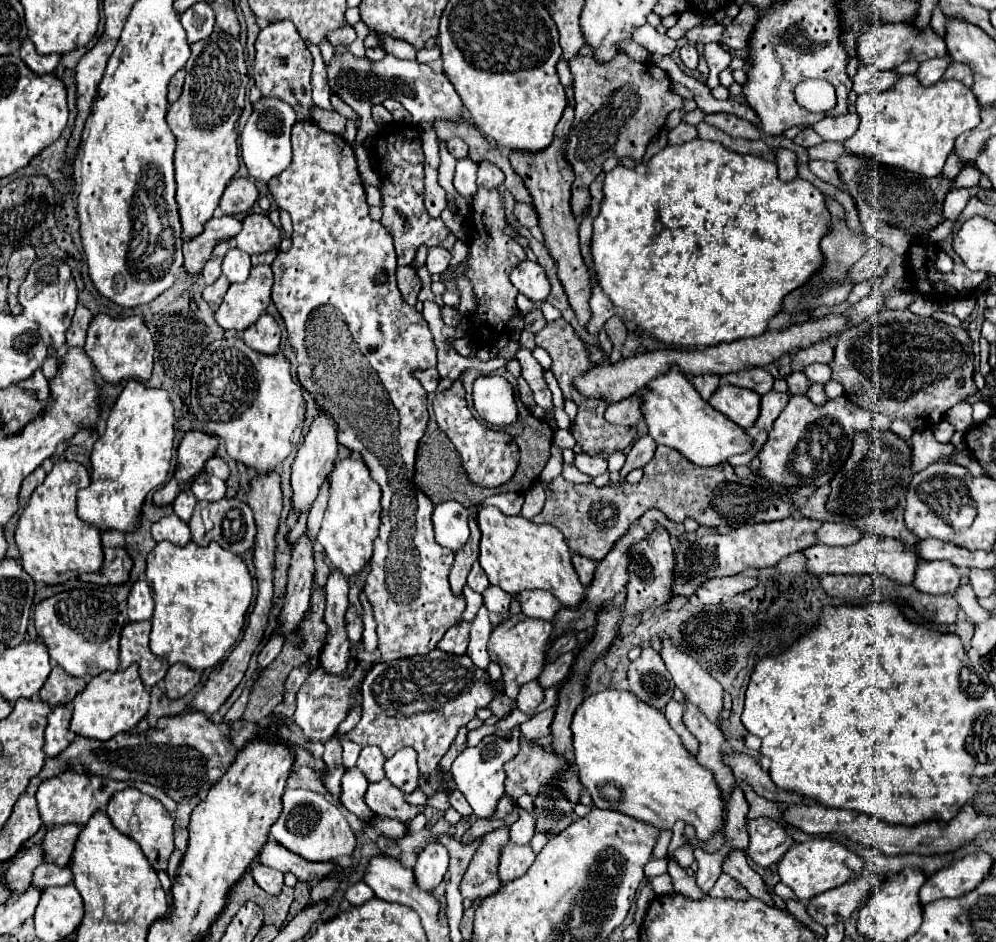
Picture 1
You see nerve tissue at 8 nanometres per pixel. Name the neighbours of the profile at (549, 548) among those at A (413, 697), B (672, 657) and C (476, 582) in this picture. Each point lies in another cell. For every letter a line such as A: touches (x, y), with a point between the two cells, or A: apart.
A: apart
B: apart
C: touches (485, 572)

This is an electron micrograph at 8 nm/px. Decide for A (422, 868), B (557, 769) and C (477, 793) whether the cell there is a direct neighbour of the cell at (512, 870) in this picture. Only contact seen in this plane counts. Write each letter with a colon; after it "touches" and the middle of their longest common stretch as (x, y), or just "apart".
A: apart
B: apart
C: apart

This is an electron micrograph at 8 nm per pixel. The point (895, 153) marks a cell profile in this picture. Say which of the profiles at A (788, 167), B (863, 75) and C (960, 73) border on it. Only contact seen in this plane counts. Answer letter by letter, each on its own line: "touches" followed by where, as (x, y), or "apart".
A: apart
B: touches (882, 91)
C: touches (956, 80)

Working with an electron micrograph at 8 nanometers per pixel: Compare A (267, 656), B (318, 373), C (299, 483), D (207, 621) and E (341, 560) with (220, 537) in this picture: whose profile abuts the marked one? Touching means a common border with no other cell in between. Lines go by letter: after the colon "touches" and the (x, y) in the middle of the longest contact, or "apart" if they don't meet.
A: apart
B: apart
C: apart
D: touches (210, 542)
E: apart

